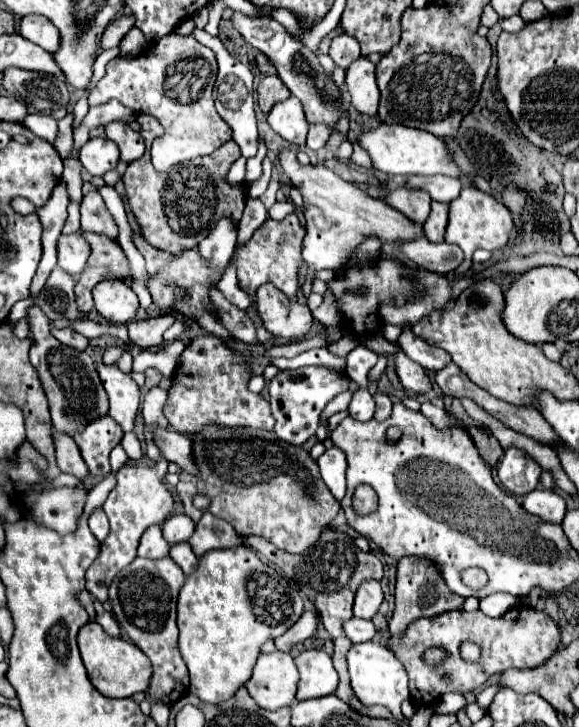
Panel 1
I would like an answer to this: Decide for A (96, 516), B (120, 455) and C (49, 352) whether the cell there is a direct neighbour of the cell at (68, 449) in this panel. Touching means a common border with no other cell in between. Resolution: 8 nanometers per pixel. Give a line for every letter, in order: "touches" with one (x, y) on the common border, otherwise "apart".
A: apart
B: apart
C: touches (62, 432)

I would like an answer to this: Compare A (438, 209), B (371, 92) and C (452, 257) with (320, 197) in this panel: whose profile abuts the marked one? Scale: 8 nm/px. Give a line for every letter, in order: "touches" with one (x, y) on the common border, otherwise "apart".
A: touches (423, 230)
B: apart
C: touches (412, 240)

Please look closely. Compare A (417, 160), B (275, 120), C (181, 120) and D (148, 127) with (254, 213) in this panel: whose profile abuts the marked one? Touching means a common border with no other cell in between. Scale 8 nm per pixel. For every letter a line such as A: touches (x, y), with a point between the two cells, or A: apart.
A: apart
B: apart
C: apart
D: touches (242, 212)

